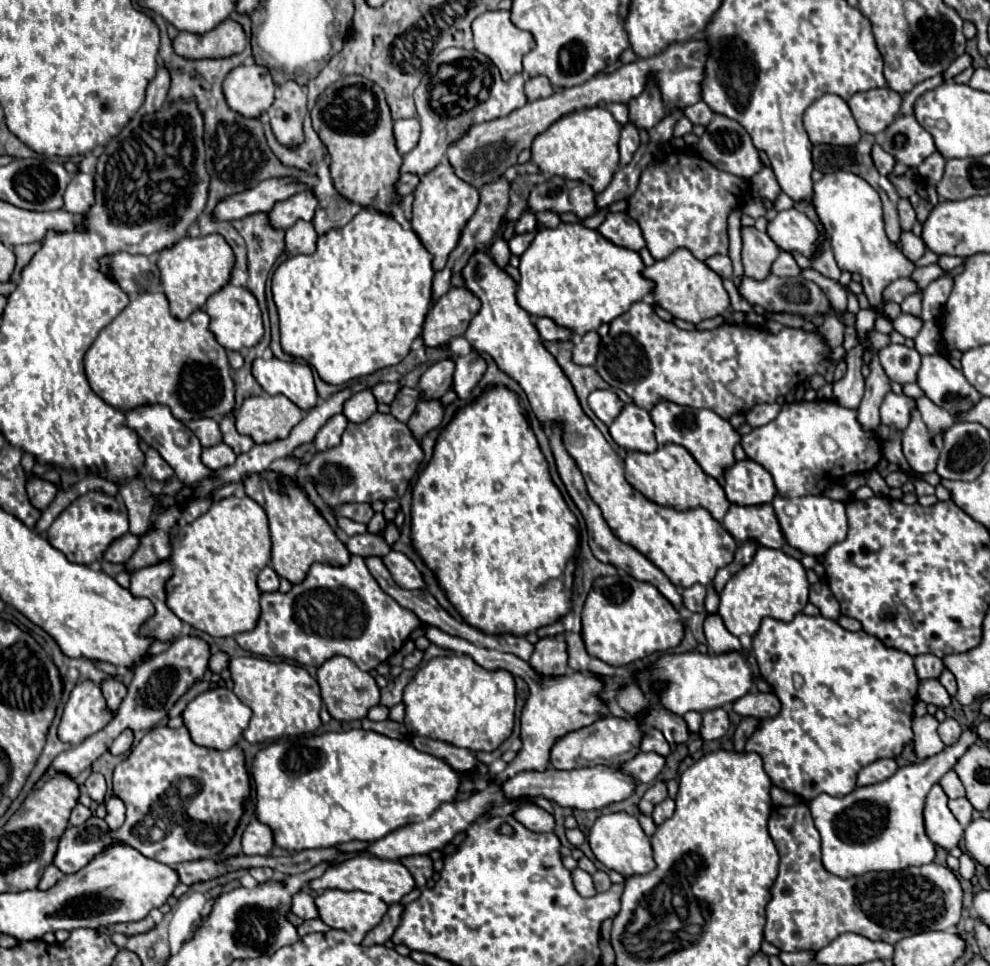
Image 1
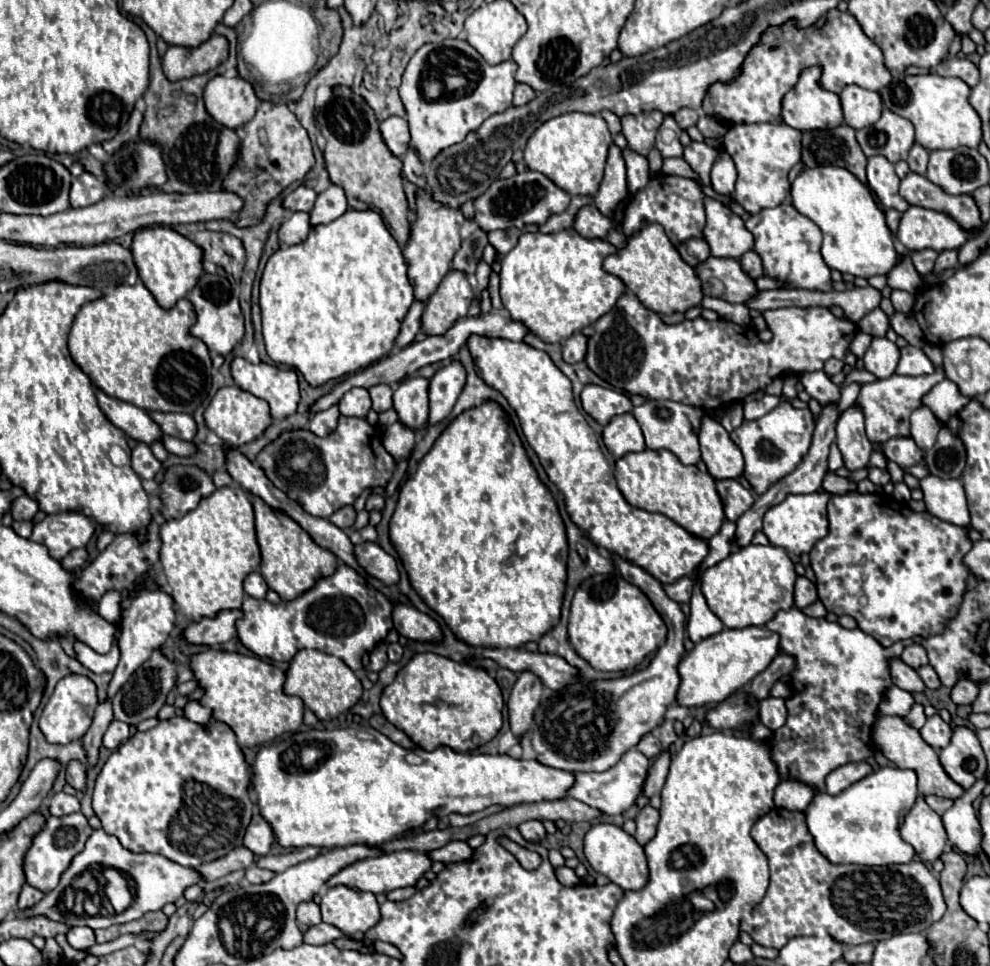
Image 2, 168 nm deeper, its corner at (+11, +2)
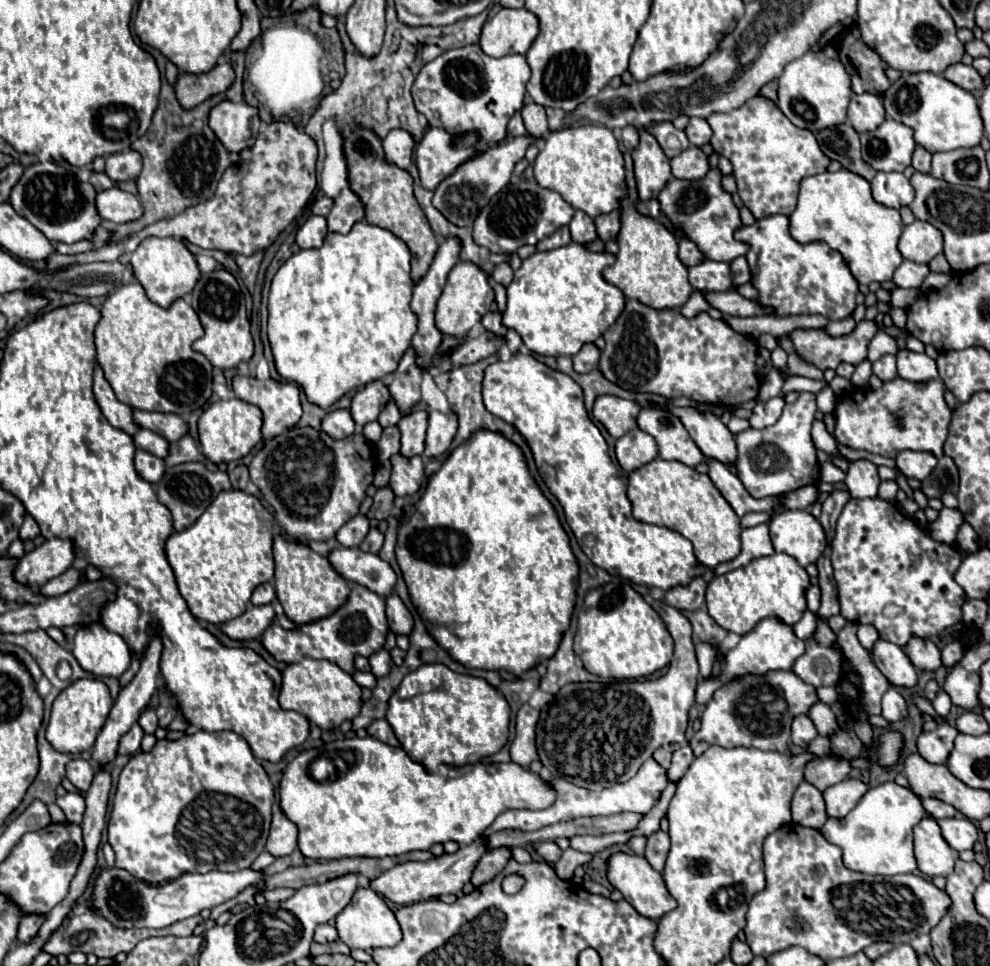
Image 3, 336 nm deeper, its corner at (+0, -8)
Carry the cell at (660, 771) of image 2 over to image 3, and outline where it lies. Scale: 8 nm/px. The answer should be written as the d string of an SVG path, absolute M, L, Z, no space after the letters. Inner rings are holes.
M690 745L680 747L678 751L674 751L672 765L670 765L670 769L668 769L668 779L678 781L678 779L684 775L684 771L690 767L690 763L692 763L692 761L694 761L694 755L692 755Z

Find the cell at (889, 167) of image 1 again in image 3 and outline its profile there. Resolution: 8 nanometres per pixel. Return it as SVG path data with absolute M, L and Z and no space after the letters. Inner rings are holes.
M876 173L872 183L872 195L878 203L900 209L910 205L914 199L914 189L904 173Z

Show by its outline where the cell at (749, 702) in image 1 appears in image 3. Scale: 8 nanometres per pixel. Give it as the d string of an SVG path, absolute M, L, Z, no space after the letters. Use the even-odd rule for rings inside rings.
M800 715L792 721L792 743L798 747L808 747L810 741L814 741L818 737L816 725L812 723L812 719L808 715Z

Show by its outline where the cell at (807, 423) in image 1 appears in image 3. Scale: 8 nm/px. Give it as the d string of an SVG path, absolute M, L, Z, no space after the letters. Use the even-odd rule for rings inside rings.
M800 392L792 405L786 405L782 417L764 429L746 429L736 433L738 461L736 475L754 499L780 497L806 485L814 485L816 479L816 449L810 439L810 427L817 411L816 397L810 392Z

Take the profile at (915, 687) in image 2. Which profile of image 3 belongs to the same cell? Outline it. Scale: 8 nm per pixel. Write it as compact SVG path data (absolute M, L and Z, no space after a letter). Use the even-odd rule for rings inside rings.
M878 639L872 647L872 659L874 665L880 669L880 673L892 683L902 687L914 687L918 681L918 673L914 665L910 663L908 655L902 651L902 647Z

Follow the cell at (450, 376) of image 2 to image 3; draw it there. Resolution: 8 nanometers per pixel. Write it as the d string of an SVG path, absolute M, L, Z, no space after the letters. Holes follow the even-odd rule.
M430 411L428 413L428 433L426 433L424 455L428 459L442 455L450 447L454 435L456 435L456 427L458 427L458 419L454 413L444 415L440 411Z

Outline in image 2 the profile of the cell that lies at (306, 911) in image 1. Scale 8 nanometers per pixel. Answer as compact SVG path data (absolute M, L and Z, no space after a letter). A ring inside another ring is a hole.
M305 901L297 907L297 921L305 923L305 925L317 925L321 923L321 913L319 913L319 905L313 901Z

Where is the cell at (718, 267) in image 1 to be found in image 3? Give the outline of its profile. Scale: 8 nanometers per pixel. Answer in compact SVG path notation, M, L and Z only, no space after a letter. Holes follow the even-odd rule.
M682 237L682 239L678 241L678 245L680 245L680 247L678 247L678 257L680 257L680 261L682 261L686 267L692 267L692 265L704 261L704 255L698 251L698 247L696 247L690 239Z

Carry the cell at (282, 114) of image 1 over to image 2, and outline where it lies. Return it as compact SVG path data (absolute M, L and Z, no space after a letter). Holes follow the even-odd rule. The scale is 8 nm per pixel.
M263 101L245 129L247 135L239 147L239 165L233 173L229 173L229 177L225 177L223 189L233 191L245 199L245 207L237 215L237 225L255 225L263 217L265 205L287 185L303 179L305 173L315 165L315 157L307 131L285 103Z

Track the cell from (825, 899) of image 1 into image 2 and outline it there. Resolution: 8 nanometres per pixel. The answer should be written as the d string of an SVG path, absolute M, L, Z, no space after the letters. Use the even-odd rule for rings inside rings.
M771 809L751 829L751 837L763 849L769 859L771 883L763 901L753 909L751 917L741 921L741 929L763 947L781 949L793 937L815 937L829 933L845 945L877 943L899 933L925 933L945 913L945 901L941 895L939 879L921 863L911 861L907 865L891 867L863 867L863 865L833 865L817 853L813 839L805 833L805 815L801 811Z

